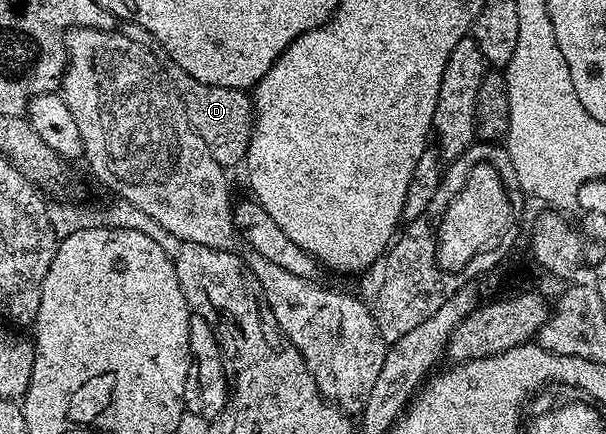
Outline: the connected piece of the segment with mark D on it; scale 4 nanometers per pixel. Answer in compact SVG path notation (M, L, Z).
M174 64L168 66L167 76L177 94L181 96L191 127L197 132L199 139L207 143L211 155L215 155L220 165L240 166L244 162L245 152L253 134L253 102L250 94L243 89L199 83L199 79L187 75L183 67Z

